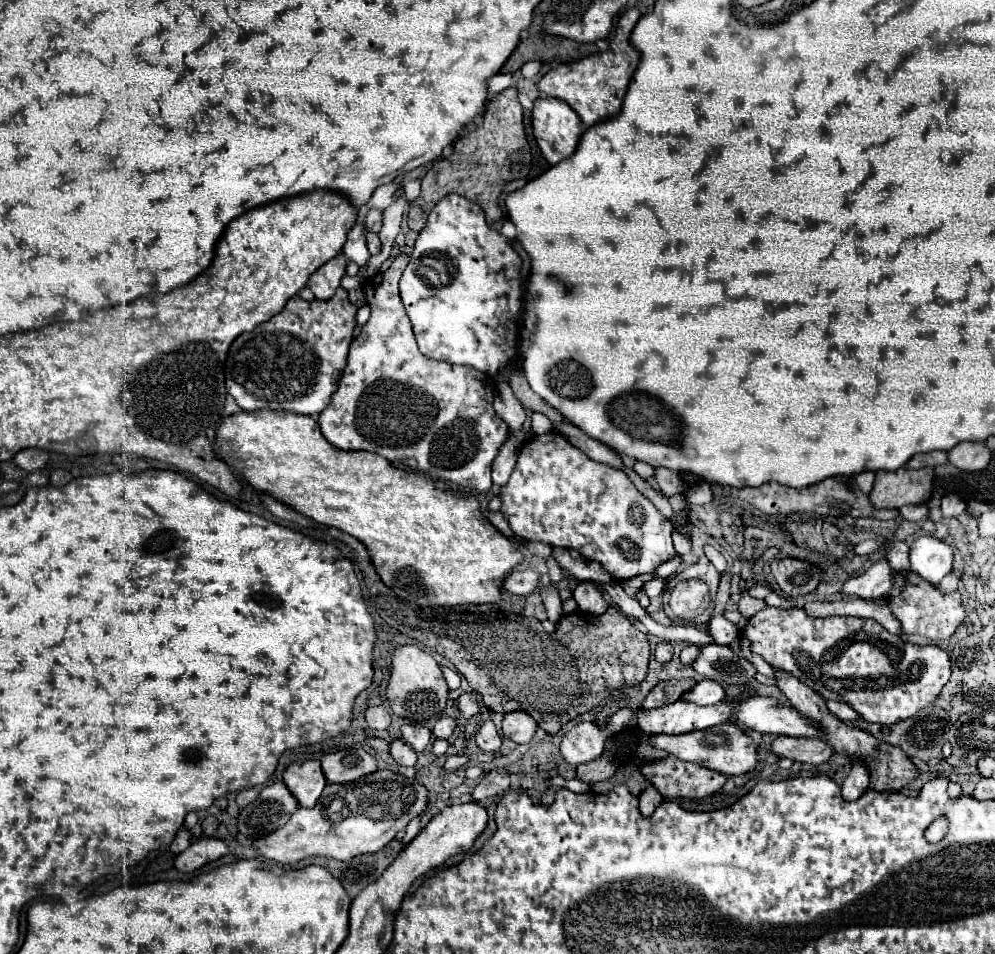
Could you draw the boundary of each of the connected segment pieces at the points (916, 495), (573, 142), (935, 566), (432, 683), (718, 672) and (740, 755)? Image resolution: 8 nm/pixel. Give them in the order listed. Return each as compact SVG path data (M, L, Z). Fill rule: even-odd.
M900 468L896 472L876 472L870 502L876 508L902 508L906 504L926 504L932 494L932 468Z
M540 96L534 102L532 128L544 158L552 166L574 154L584 130L578 114L566 102L550 96Z
M918 536L910 546L912 572L918 572L924 580L940 584L940 580L952 570L954 550L948 542L936 536Z
M414 644L396 646L392 654L390 682L386 686L386 700L396 716L406 718L410 722L424 722L432 716L442 714L448 700L448 684L442 676L438 662Z
M718 644L704 646L692 668L710 680L730 686L746 686L754 682L756 676L756 668L746 658L740 658L728 646Z
M730 722L718 724L714 728L706 728L702 732L688 732L688 734L676 734L676 736L650 734L648 740L650 740L650 746L666 750L668 754L672 754L684 762L694 762L704 768L716 770L720 774L726 774L726 776L744 774L744 772L752 770L758 762L756 744L746 736L746 732L742 728L738 728L736 724L730 724Z

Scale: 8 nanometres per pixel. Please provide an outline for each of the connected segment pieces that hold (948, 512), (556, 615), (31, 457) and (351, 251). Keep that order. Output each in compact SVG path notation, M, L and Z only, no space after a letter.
M948 494L948 496L942 498L942 514L944 514L946 518L950 518L950 516L960 516L964 510L966 510L966 502L964 502L960 496Z
M544 586L540 590L540 596L542 596L544 606L548 610L548 620L556 624L560 620L560 616L562 616L562 600L558 596L558 590L554 586Z
M28 448L28 450L18 452L14 460L22 470L34 472L34 470L40 470L46 466L46 462L50 460L50 452L44 452L40 448Z
M356 224L356 226L348 232L347 240L342 249L342 254L344 254L348 260L356 262L358 266L364 266L364 264L368 262L368 258L370 258L370 252L368 252L366 240L364 240L364 234L366 234L366 230L362 228L362 224Z

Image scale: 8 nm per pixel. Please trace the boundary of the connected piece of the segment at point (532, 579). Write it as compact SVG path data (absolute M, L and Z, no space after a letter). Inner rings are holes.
M514 570L504 578L502 588L510 594L526 596L538 590L538 574L534 570Z

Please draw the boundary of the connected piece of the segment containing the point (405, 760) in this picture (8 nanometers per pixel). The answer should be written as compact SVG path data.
M394 740L390 744L390 754L402 766L414 766L416 764L416 752L402 740Z

